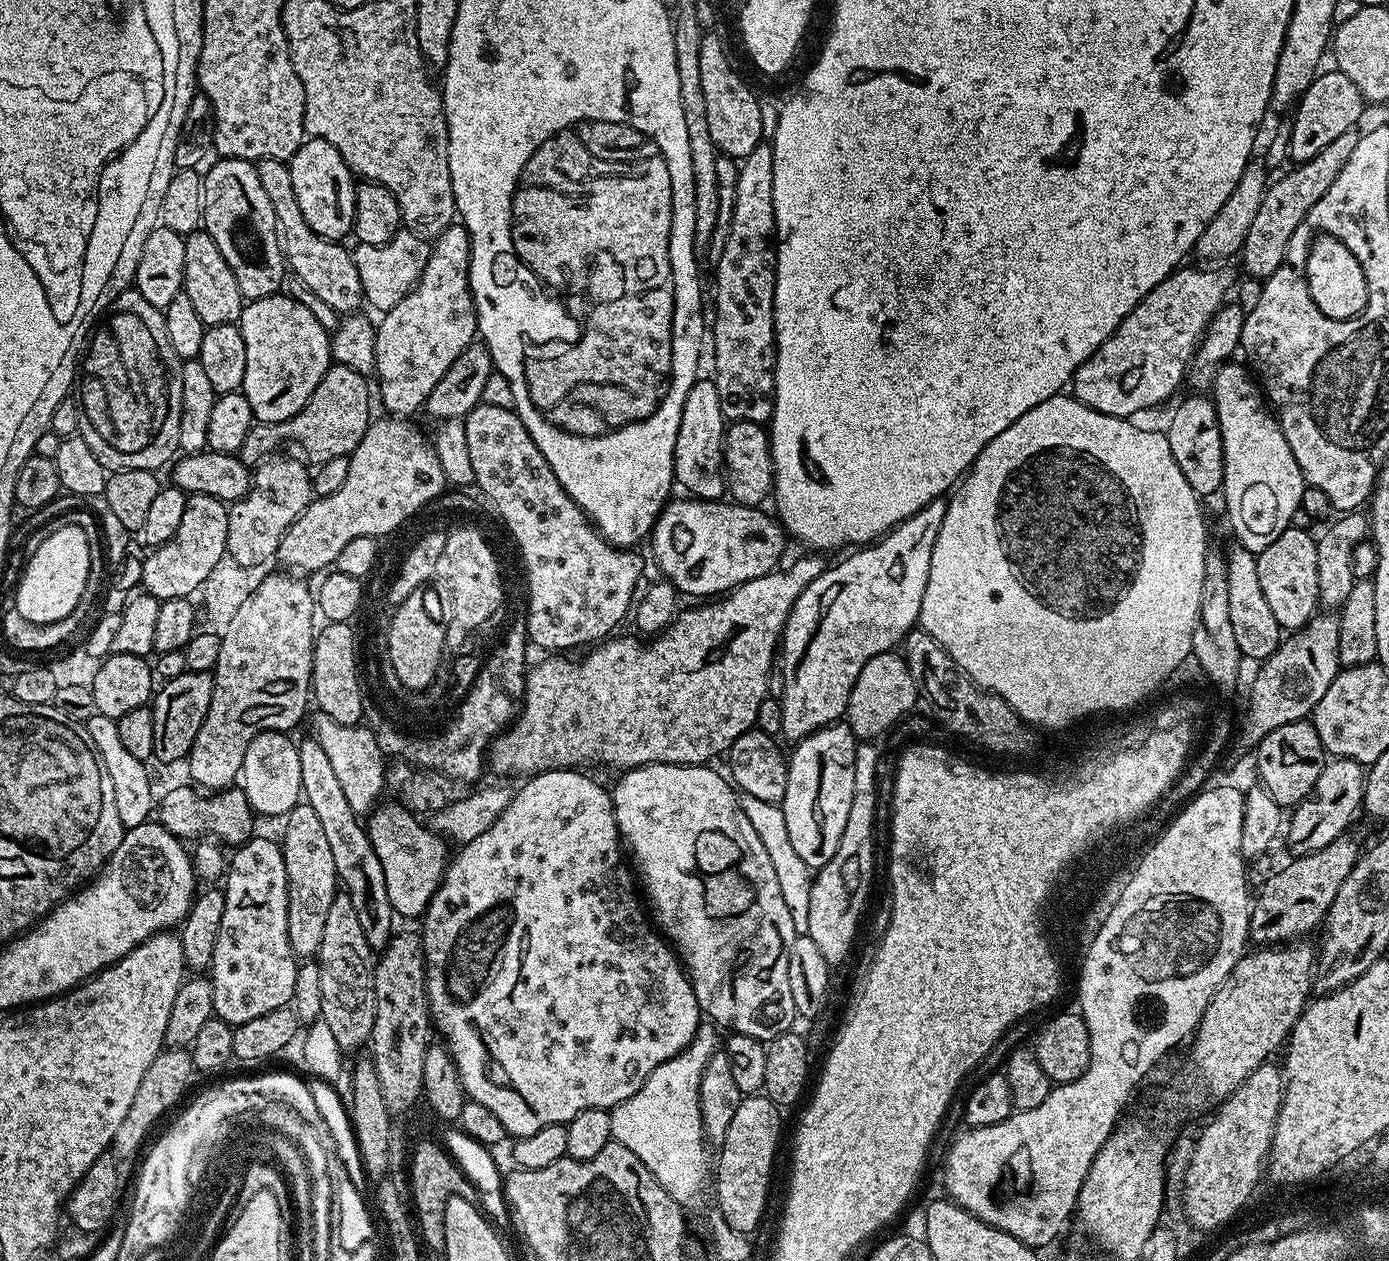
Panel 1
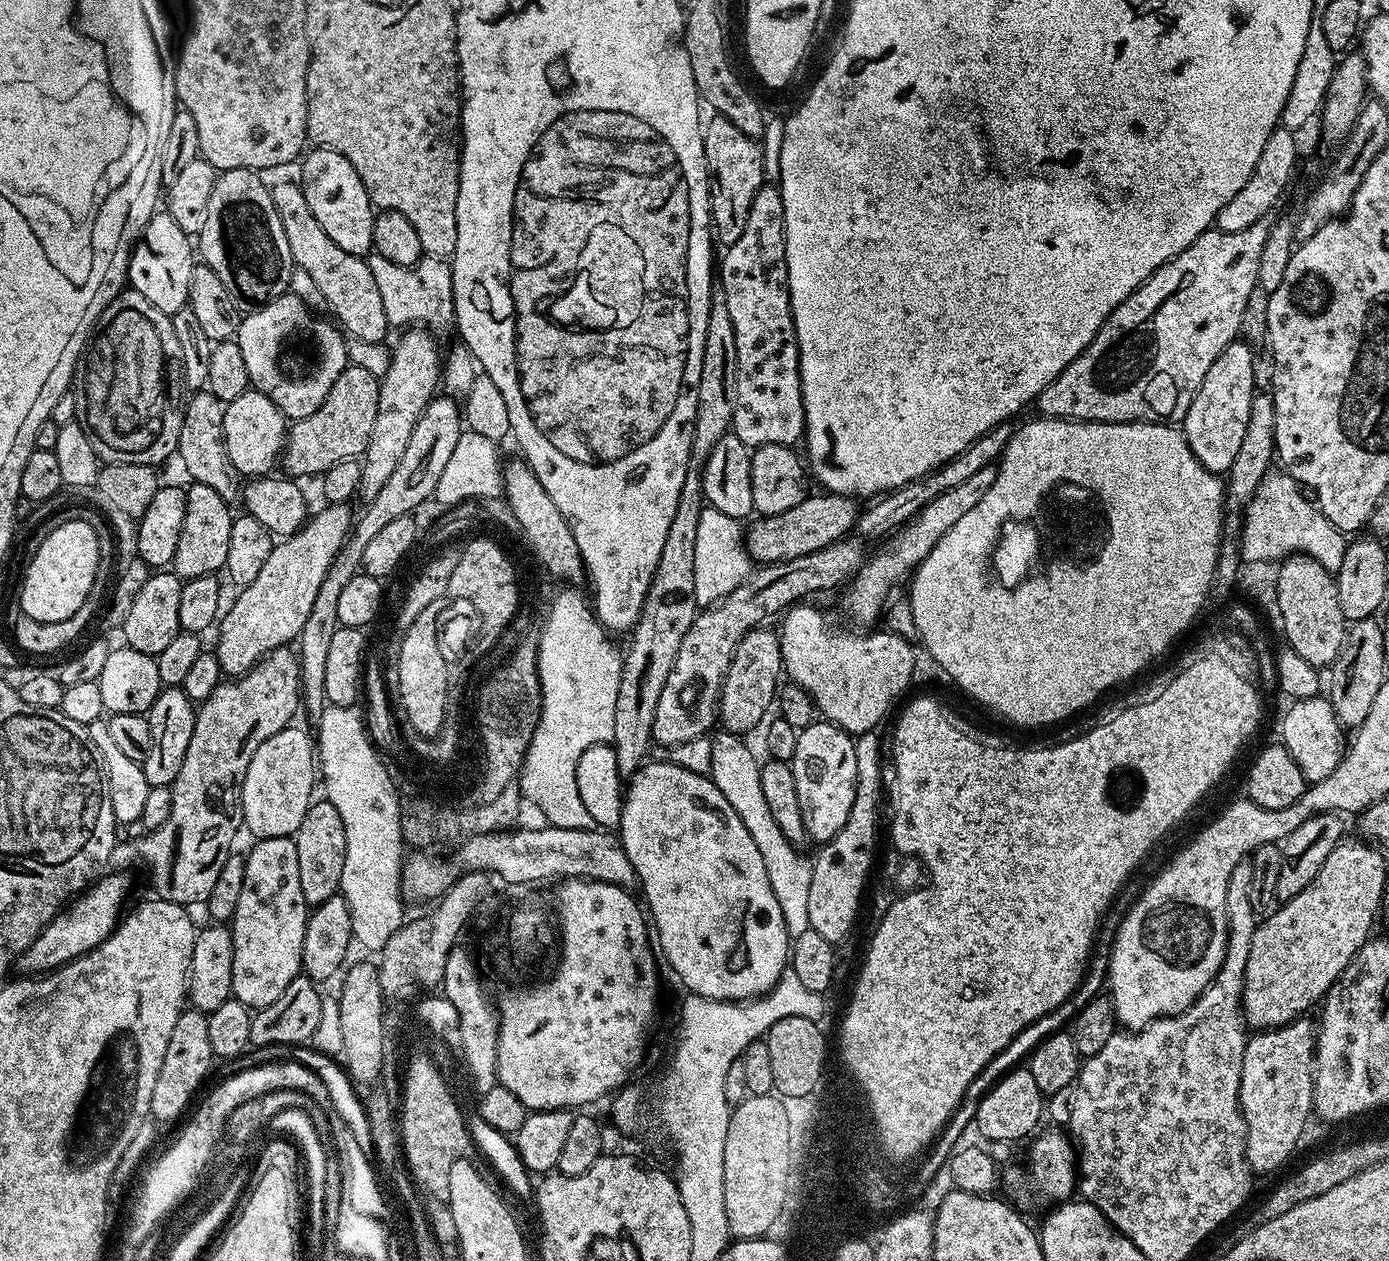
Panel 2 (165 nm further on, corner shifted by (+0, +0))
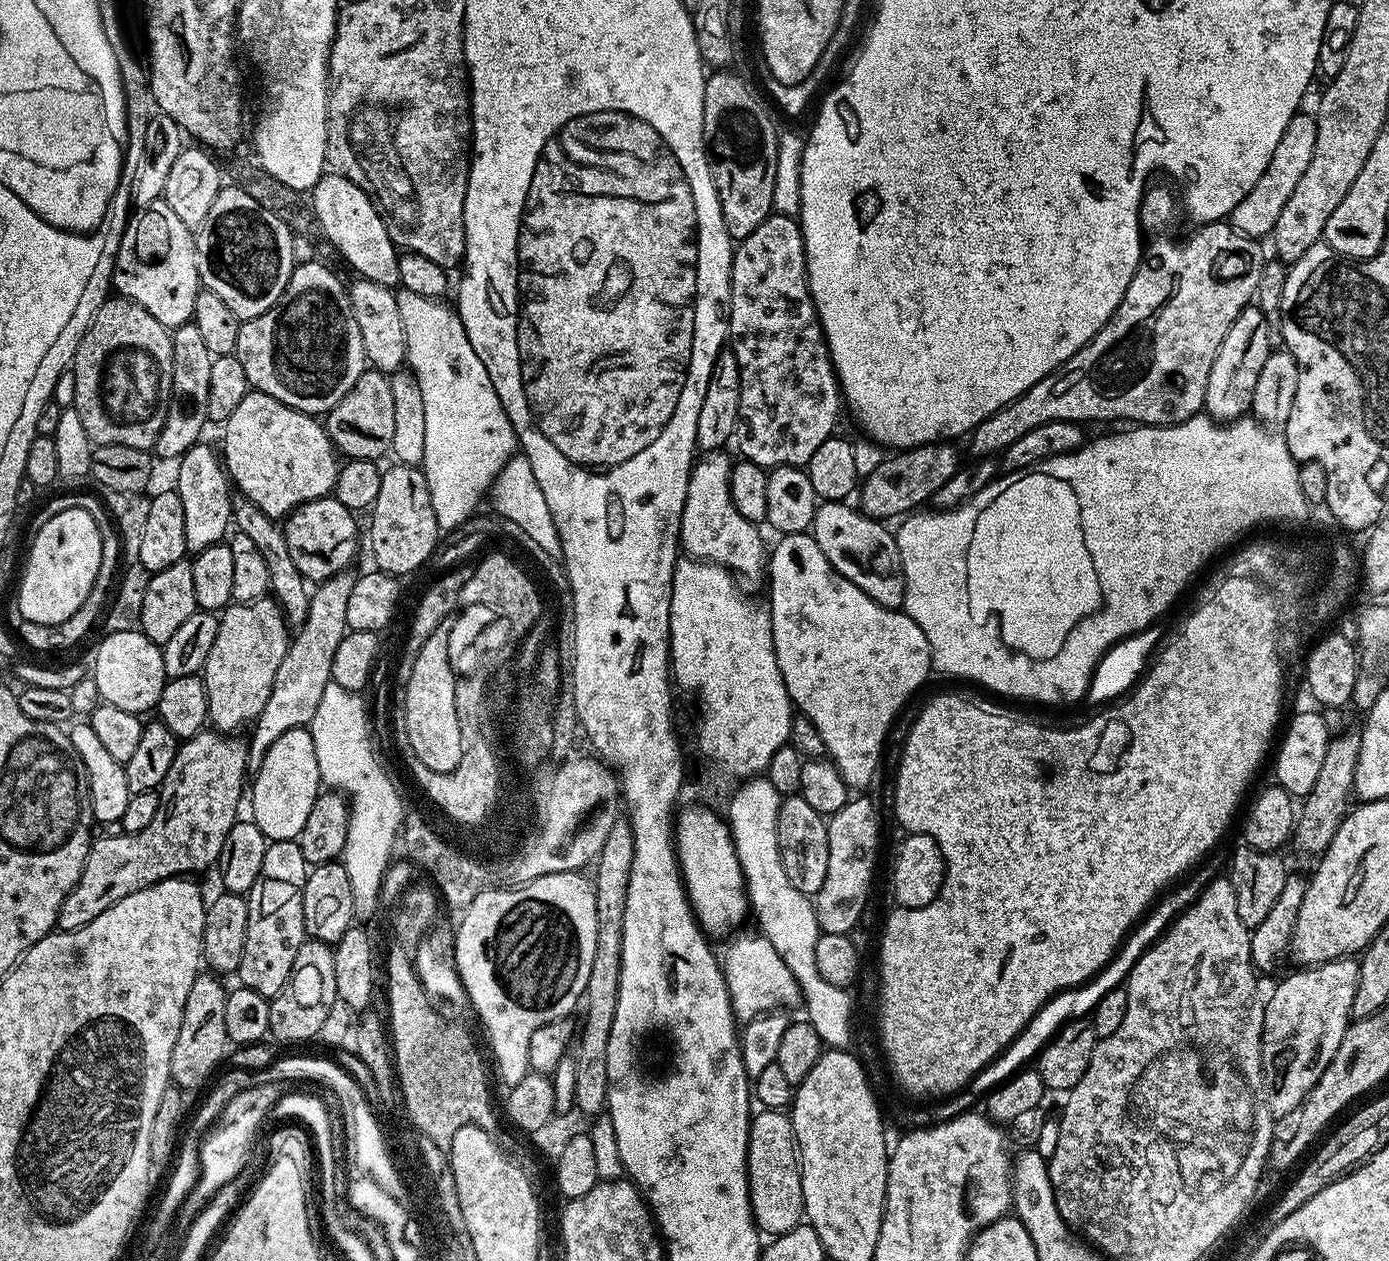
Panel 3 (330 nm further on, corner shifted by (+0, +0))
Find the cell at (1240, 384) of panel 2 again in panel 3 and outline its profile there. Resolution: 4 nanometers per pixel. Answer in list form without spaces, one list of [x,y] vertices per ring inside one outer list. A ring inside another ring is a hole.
[[[1249,306],[1242,310],[1242,314],[1238,314],[1238,318],[1234,318],[1234,326],[1226,330],[1226,338],[1222,338],[1222,346],[1218,346],[1214,366],[1210,366],[1210,378],[1206,382],[1203,411],[1213,420],[1238,420],[1251,413],[1258,373],[1262,371],[1262,365],[1274,350],[1272,340],[1274,336],[1268,330],[1266,314],[1262,314],[1260,308]]]

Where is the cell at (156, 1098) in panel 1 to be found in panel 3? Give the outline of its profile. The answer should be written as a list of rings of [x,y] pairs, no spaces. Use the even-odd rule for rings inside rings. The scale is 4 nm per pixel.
[[[201,974],[194,978],[194,986],[190,986],[190,998],[186,998],[186,1010],[178,1030],[178,1042],[174,1042],[174,1054],[170,1054],[171,1083],[181,1090],[203,1089],[213,1079],[212,1071],[219,1066],[224,1051],[230,1048],[226,1034],[228,992],[223,983],[225,981],[219,975]]]

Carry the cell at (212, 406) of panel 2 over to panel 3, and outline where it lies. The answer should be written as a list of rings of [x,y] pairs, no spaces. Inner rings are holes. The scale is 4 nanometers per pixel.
[[[237,495],[233,499],[232,518],[235,531],[247,534],[253,540],[254,546],[258,546],[262,558],[266,558],[266,570],[270,570],[268,586],[276,603],[284,611],[284,619],[288,621],[289,625],[302,626],[306,622],[312,597],[303,574],[298,570],[298,566],[294,566],[294,558],[290,558],[290,546],[284,537],[283,527],[266,514],[262,514],[262,510],[258,510],[258,506],[254,506],[254,502],[250,502],[241,495]]]

